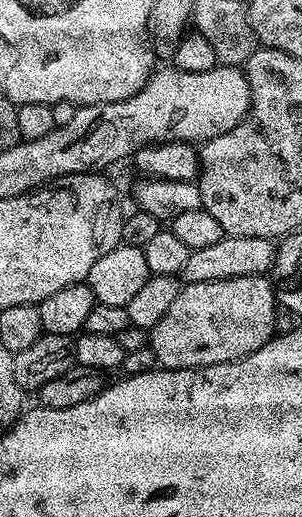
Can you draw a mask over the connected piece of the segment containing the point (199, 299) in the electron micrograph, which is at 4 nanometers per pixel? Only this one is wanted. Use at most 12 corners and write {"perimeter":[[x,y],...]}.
{"perimeter":[[266,276],[183,283],[148,346],[163,368],[274,339]]}

